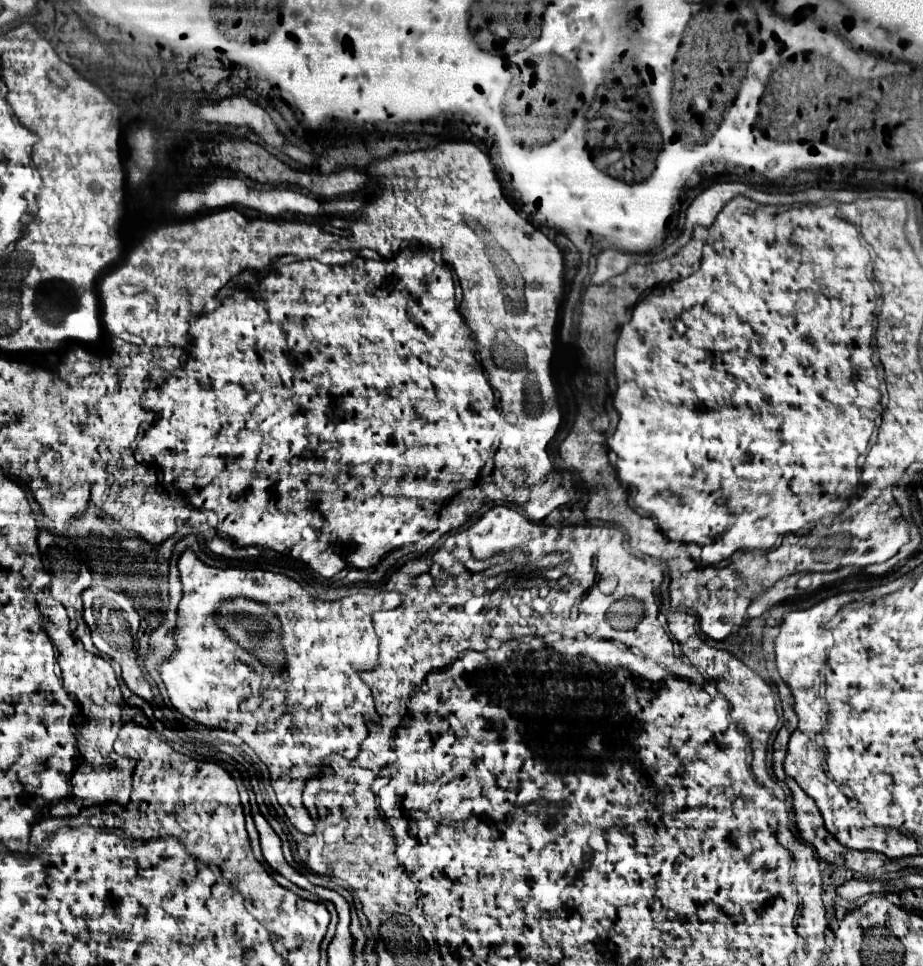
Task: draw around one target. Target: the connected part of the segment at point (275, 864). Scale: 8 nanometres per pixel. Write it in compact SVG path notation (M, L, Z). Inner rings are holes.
M252 805L252 817L254 817L254 823L256 823L256 829L258 829L258 835L260 835L260 847L262 847L262 855L264 855L264 861L276 871L280 873L282 877L286 877L288 881L296 883L300 887L300 873L290 867L286 863L286 859L282 857L282 843L280 843L280 837L274 833L274 829L268 825L268 821L260 815L258 807Z

